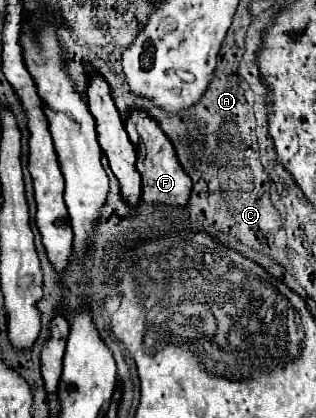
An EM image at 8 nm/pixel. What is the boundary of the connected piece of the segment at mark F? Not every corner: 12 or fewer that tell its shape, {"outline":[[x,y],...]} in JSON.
{"outline":[[144,110],[126,120],[142,200],[188,206],[192,180]]}

